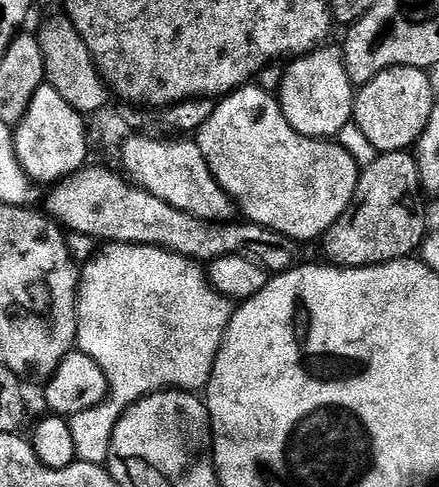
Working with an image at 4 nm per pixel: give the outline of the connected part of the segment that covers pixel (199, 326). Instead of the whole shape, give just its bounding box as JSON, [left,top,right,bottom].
[69,243,235,465]

